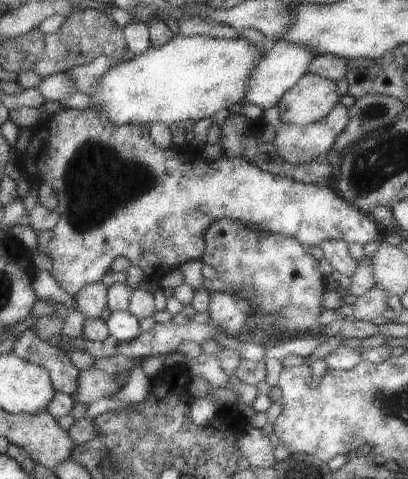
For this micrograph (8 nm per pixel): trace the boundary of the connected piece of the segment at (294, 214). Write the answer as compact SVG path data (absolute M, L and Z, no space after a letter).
M63 107L33 132L26 154L35 156L33 160L43 161L41 179L43 183L53 185L61 215L61 221L53 227L53 237L43 246L43 251L53 261L49 273L73 297L87 285L100 282L105 273L113 271L113 261L117 261L117 257L129 259L133 266L145 271L147 278L156 282L173 268L178 269L191 260L201 260L205 255L205 232L213 221L225 217L241 221L247 227L253 225L259 231L295 237L309 249L319 247L323 241L345 241L347 245L359 243L365 246L384 234L383 227L372 215L353 207L332 185L324 187L279 177L241 157L229 159L223 156L210 163L199 154L161 149L151 143L149 130L127 129L127 125L113 127L113 123L95 109L79 111Z

